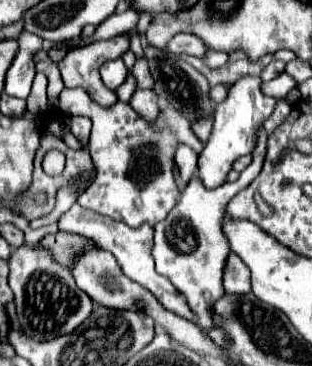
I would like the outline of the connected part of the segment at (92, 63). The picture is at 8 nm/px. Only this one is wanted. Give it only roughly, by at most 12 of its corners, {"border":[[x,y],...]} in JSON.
{"border":[[128,31],[72,49],[60,63],[66,87],[82,87],[100,105],[118,97],[96,85],[98,69],[130,49]]}

